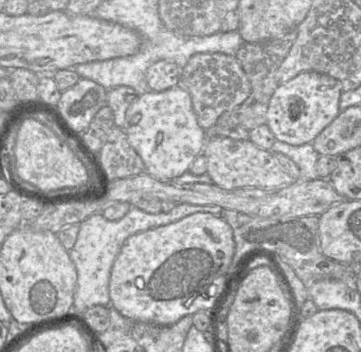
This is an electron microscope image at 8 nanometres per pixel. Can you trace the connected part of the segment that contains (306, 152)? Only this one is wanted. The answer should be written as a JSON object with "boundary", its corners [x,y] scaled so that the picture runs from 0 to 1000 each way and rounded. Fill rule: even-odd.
{"boundary":[[[765,395],[748,429],[787,438],[803,449],[828,474],[834,509],[870,511],[884,506],[875,486],[875,460],[886,440],[870,423],[864,406],[812,415]]]}

